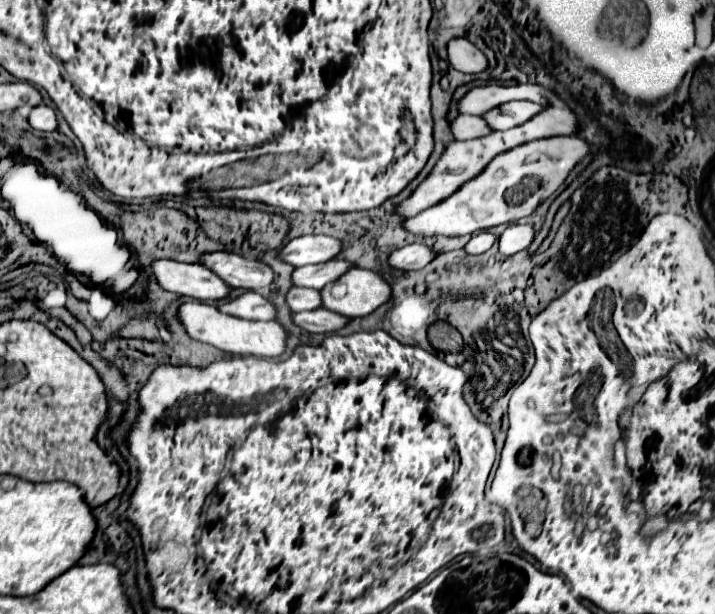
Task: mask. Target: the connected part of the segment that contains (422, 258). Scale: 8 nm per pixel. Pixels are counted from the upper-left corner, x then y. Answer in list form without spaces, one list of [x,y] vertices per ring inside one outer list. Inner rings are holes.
[[[422,242],[410,244],[406,248],[400,248],[390,254],[390,266],[396,270],[420,270],[426,264],[430,264],[438,252]]]

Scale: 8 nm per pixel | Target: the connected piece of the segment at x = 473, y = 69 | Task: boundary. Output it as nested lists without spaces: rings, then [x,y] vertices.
[[[454,38],[448,44],[448,56],[450,64],[468,74],[478,74],[488,68],[488,58],[484,56],[482,50],[478,50],[470,40],[466,38]]]

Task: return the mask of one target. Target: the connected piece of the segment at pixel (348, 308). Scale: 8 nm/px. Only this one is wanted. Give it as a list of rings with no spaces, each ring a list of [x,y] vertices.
[[[354,268],[336,282],[340,282],[340,296],[338,296],[338,290],[334,290],[336,284],[328,284],[326,288],[322,288],[322,306],[332,312],[340,312],[344,316],[350,316],[350,318],[368,316],[392,298],[392,286],[386,282],[386,278],[382,278],[382,274],[378,274],[374,270]]]

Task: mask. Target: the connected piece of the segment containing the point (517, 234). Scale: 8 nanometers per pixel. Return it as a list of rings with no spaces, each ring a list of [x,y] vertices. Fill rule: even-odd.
[[[512,224],[500,234],[500,240],[498,240],[500,252],[506,254],[506,256],[522,252],[534,242],[536,234],[538,232],[534,230],[532,224]]]

